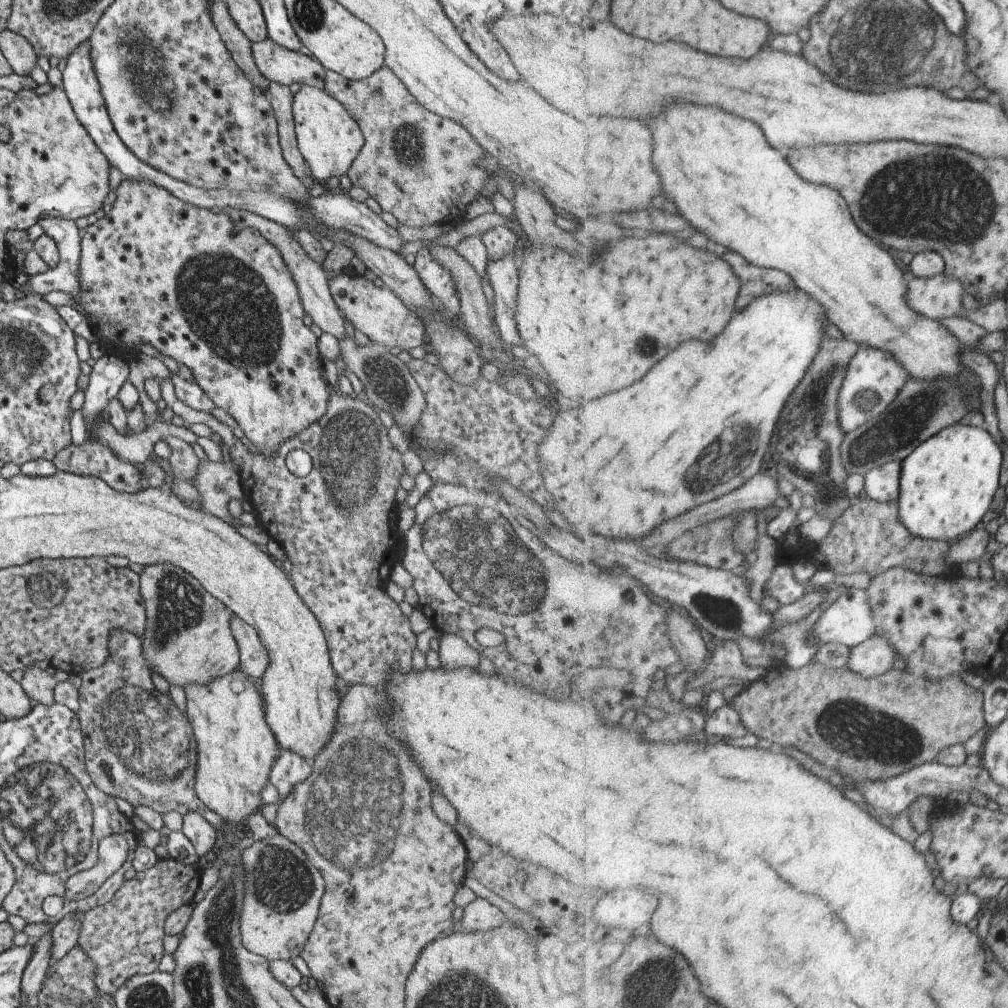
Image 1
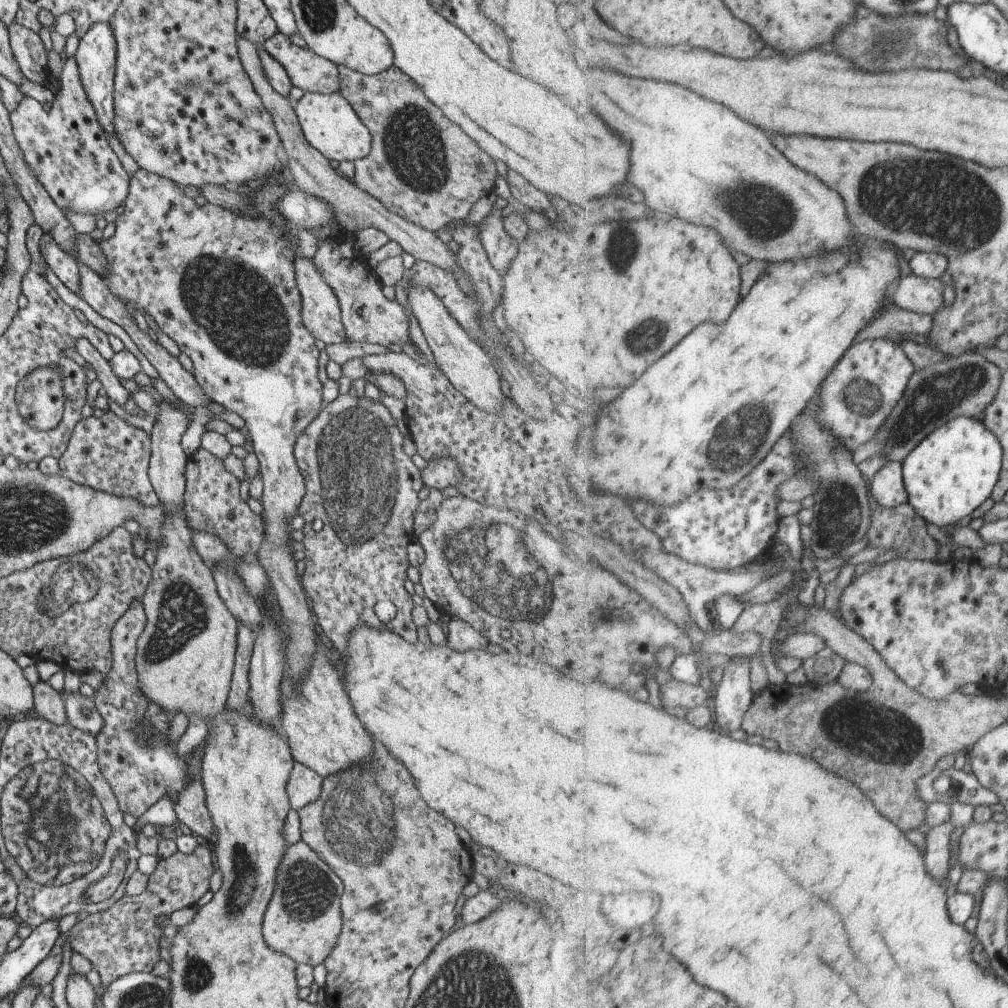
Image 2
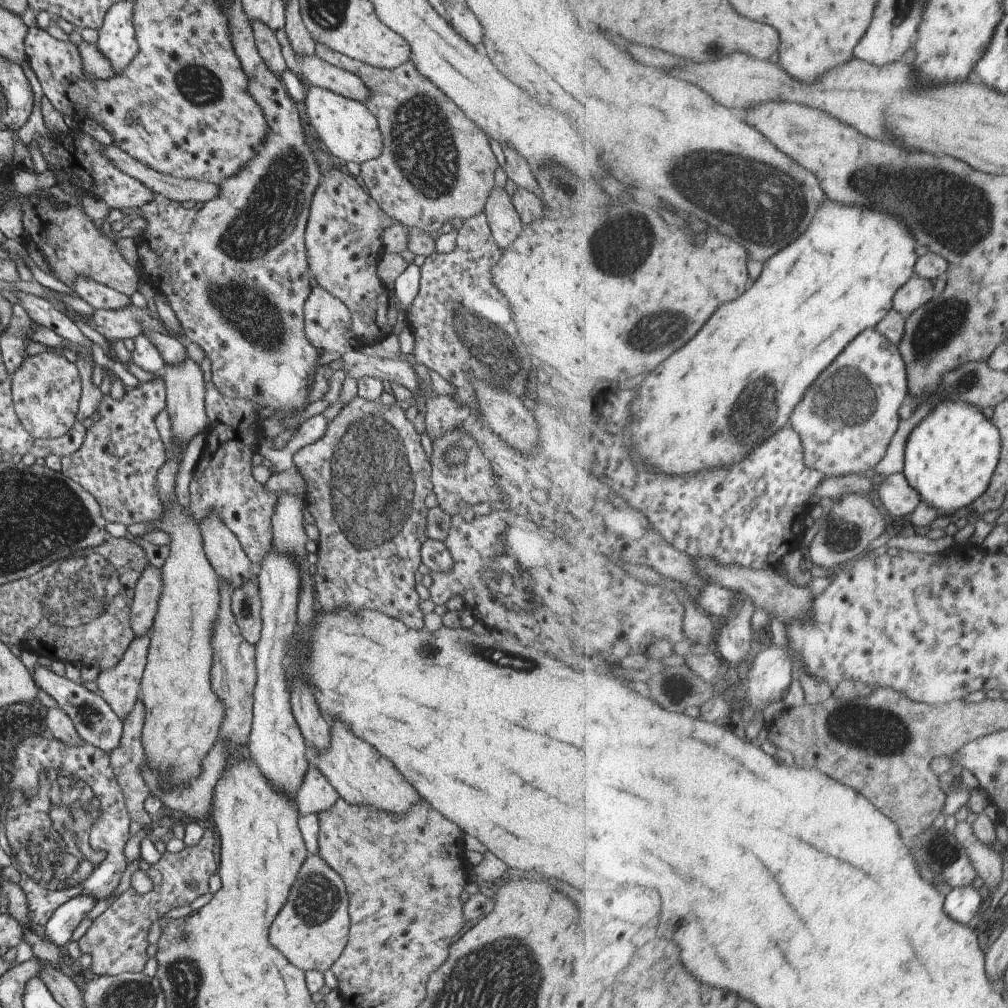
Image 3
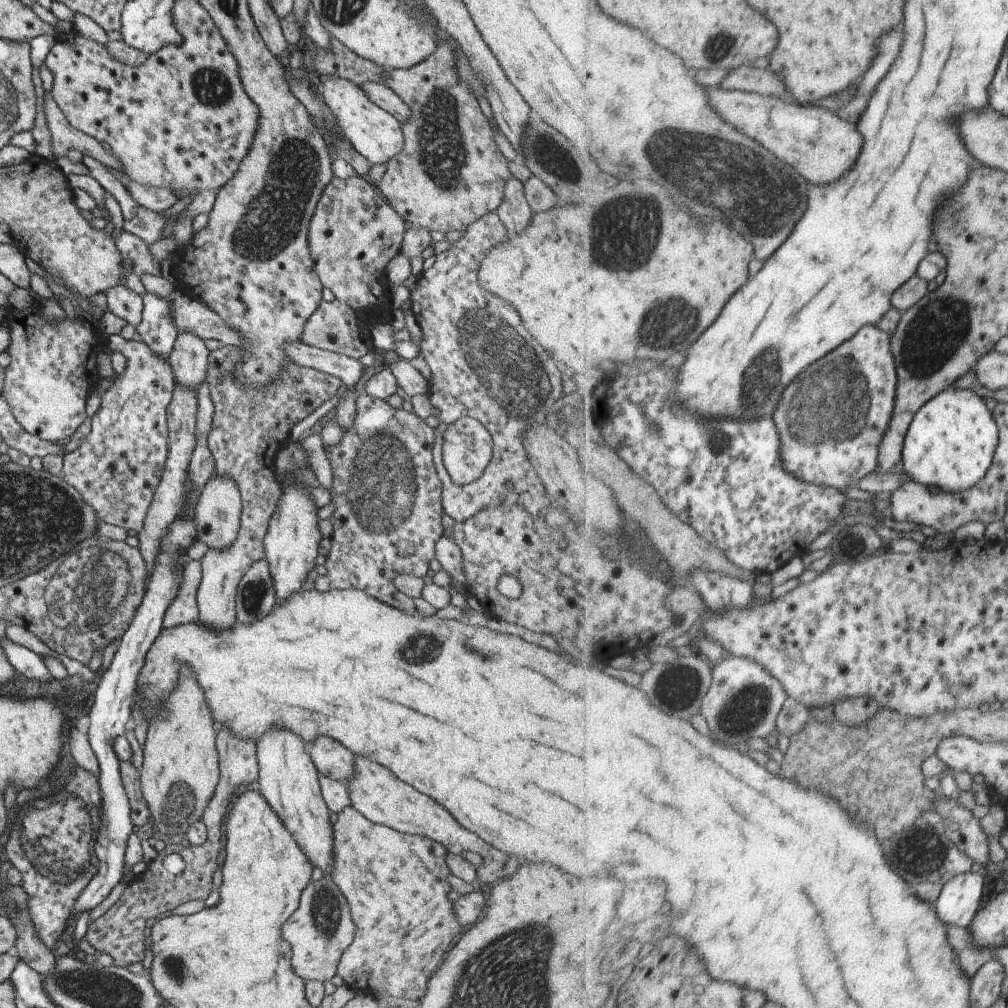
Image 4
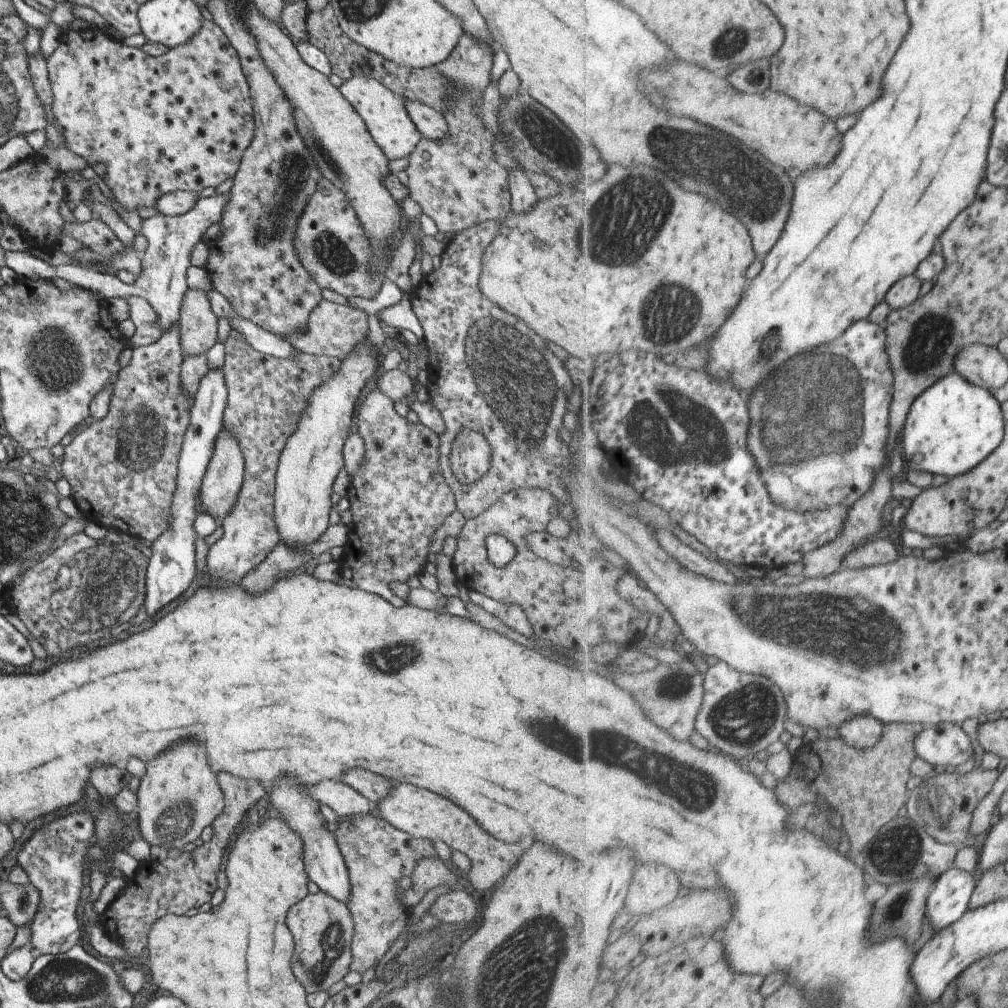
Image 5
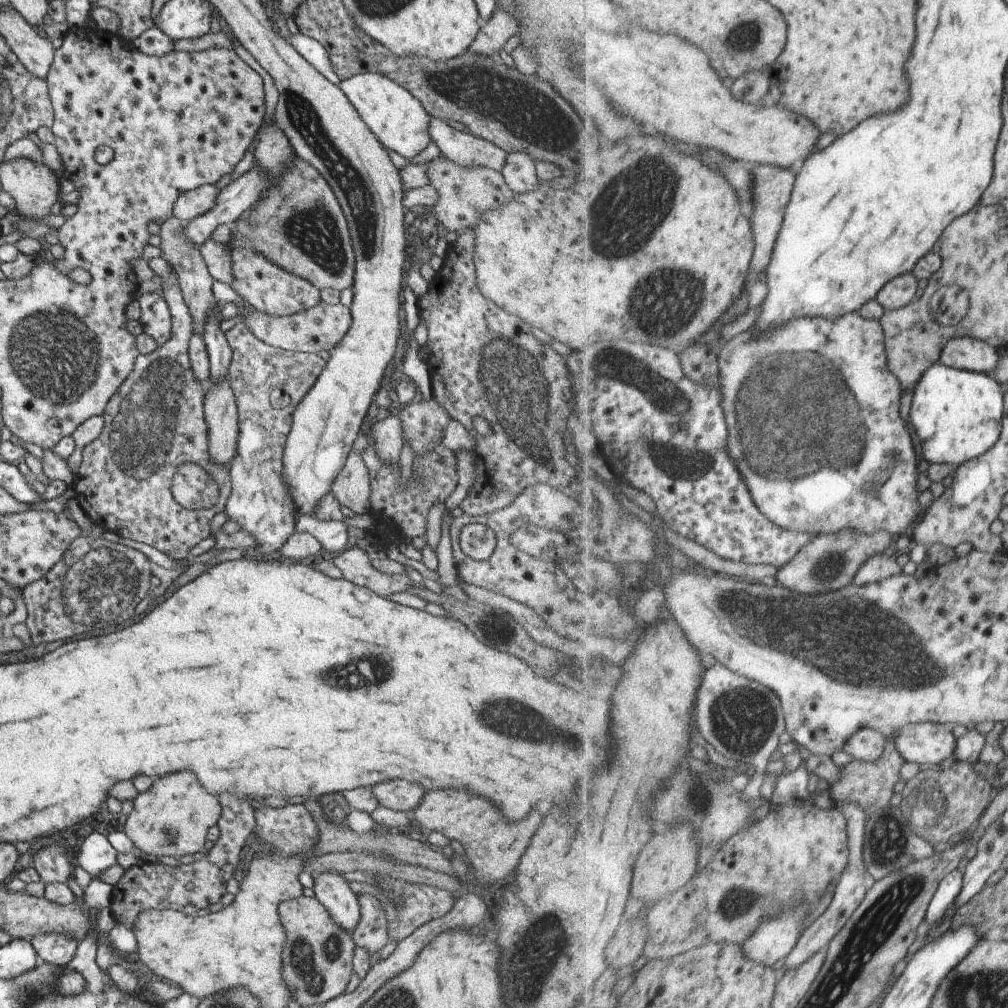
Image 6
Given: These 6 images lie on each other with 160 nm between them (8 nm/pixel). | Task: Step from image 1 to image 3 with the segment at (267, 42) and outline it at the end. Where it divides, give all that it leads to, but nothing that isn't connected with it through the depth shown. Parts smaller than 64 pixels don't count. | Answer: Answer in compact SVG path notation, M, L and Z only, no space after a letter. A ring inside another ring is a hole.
M284 29L275 30L274 34L286 68L302 84L307 84L308 87L325 88L329 92L361 103L367 100L369 92L357 76L347 72L347 70L328 64L316 55L299 56L299 54L295 54L291 49Z

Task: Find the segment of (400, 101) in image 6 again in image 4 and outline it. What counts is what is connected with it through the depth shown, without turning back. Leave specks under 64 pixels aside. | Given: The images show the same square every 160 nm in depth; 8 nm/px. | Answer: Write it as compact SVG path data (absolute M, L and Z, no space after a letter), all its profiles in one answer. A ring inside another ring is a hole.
M338 77L323 79L319 96L325 102L325 108L329 108L331 114L335 116L339 132L361 158L365 158L372 165L381 164L389 160L391 156L395 156L397 152L401 152L403 148L401 146L403 144L401 124L393 116L377 108L361 92L361 88L356 83Z

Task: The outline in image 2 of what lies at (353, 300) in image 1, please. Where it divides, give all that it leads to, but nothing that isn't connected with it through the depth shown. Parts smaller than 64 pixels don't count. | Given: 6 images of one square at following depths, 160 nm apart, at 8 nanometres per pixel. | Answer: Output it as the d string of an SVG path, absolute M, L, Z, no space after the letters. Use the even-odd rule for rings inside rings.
M325 224L313 232L319 240L317 250L313 254L313 262L325 284L331 288L333 295L337 298L338 304L341 304L341 312L347 314L347 318L341 318L345 326L345 334L347 334L346 340L371 342L384 347L397 344L403 348L409 342L409 322L405 310L395 300L385 299L374 272L367 265L365 254L356 249L352 239L353 234L349 235L351 238L349 240L345 236L332 239L329 237L329 230L331 225Z

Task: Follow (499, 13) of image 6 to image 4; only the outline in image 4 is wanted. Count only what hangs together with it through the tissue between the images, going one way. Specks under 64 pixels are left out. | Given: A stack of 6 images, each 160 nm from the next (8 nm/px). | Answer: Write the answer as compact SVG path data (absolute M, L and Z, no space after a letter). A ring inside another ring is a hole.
M440 42L427 58L407 69L385 69L385 80L381 82L409 106L409 118L401 124L403 148L385 162L385 171L373 186L393 212L407 224L437 230L444 234L450 230L464 231L477 218L495 211L501 204L503 184L512 176L508 161L500 154L493 141L491 128L481 110L478 100L469 94L463 80L457 78L456 56L447 42Z

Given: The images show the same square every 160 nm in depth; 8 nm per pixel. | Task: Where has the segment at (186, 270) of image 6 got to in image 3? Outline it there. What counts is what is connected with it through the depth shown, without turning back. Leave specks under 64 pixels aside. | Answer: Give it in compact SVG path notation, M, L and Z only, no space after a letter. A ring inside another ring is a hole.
M188 357L185 360L181 360L181 364L169 364L165 366L165 374L162 377L164 390L165 390L165 412L167 412L167 418L169 418L169 430L173 432L171 436L171 444L175 446L175 452L179 452L179 456L175 458L181 458L181 454L187 446L187 442L191 440L195 435L199 433L206 433L205 424L208 424L207 416L204 412L203 396L205 396L205 390L203 386L203 378L201 376L201 370L199 365L195 364L193 360Z

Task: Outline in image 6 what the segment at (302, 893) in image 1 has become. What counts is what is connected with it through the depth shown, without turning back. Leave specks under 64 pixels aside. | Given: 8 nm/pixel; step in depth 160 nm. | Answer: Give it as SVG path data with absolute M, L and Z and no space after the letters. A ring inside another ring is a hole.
M301 895L292 899L281 901L277 907L279 922L284 930L284 947L281 949L281 978L285 986L290 989L294 1002L301 1007L321 1005L338 997L345 990L349 976L351 976L351 957L355 944L351 935L335 925L325 908L319 904L315 897Z

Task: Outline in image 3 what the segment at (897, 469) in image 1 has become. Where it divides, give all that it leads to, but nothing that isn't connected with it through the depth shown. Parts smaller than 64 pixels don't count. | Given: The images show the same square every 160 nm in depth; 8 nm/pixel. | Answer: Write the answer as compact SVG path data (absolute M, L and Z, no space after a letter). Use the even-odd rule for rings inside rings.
M904 472L879 480L876 493L888 516L896 519L913 514L921 503L919 492L909 485Z

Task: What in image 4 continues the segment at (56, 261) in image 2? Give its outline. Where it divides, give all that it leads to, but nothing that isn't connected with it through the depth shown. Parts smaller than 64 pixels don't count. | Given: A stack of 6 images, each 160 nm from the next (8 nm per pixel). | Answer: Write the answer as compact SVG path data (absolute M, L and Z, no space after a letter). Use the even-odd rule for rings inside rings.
M123 285L109 287L103 292L107 311L135 327L142 312L142 298Z

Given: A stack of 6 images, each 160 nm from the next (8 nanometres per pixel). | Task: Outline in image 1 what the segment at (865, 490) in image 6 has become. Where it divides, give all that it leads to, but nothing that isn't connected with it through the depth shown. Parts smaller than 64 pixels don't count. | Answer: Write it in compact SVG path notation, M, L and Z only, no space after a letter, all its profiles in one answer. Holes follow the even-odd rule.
M863 347L851 359L838 394L839 420L845 434L856 431L871 419L879 418L897 403L897 397L909 378L911 374L889 352Z

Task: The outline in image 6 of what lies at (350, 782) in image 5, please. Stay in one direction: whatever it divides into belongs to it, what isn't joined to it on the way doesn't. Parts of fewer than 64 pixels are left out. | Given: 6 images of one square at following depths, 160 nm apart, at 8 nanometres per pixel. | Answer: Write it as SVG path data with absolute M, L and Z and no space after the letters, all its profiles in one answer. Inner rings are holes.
M405 780L377 783L369 788L380 806L407 814L422 801L426 793L419 784L409 784Z

